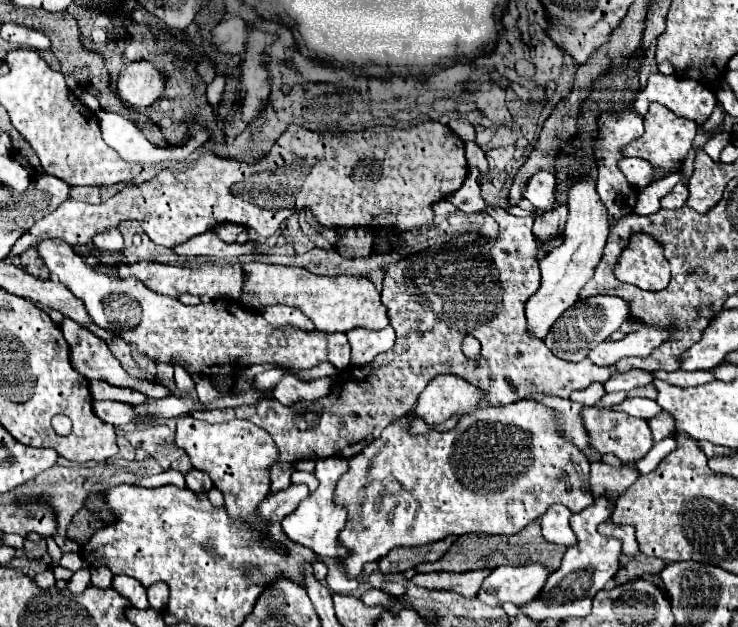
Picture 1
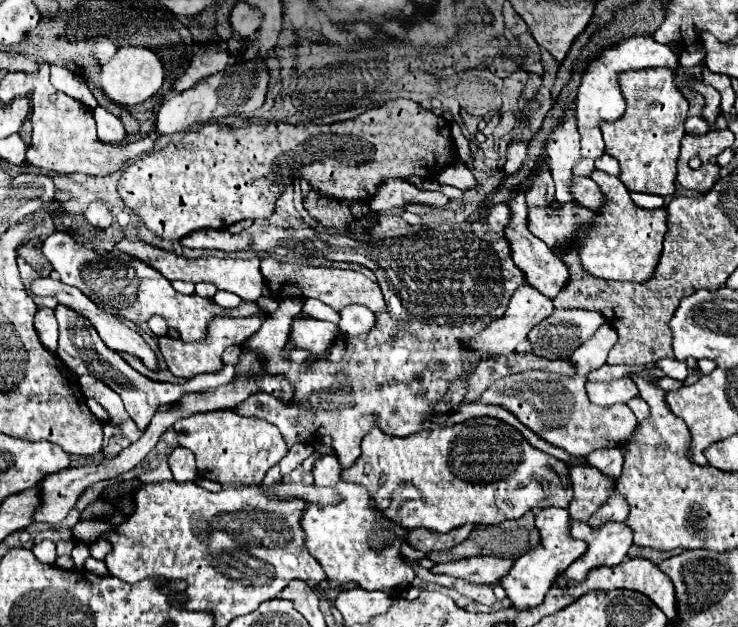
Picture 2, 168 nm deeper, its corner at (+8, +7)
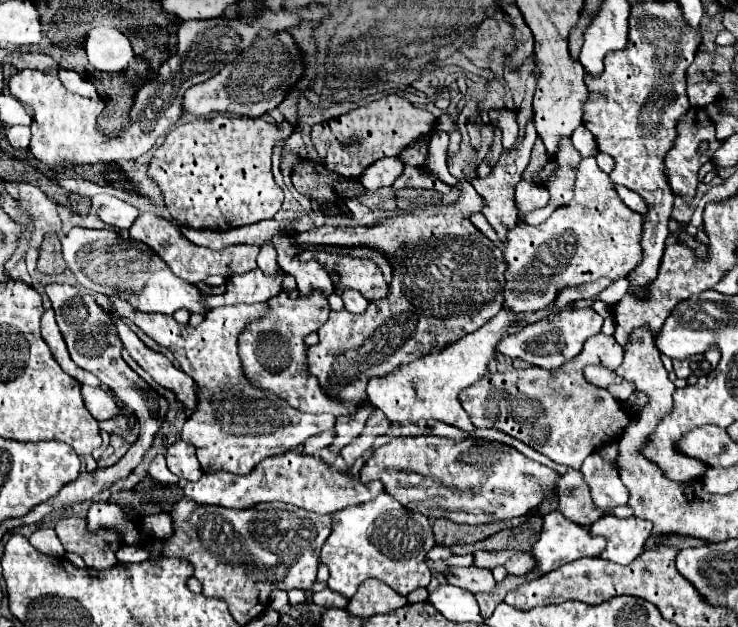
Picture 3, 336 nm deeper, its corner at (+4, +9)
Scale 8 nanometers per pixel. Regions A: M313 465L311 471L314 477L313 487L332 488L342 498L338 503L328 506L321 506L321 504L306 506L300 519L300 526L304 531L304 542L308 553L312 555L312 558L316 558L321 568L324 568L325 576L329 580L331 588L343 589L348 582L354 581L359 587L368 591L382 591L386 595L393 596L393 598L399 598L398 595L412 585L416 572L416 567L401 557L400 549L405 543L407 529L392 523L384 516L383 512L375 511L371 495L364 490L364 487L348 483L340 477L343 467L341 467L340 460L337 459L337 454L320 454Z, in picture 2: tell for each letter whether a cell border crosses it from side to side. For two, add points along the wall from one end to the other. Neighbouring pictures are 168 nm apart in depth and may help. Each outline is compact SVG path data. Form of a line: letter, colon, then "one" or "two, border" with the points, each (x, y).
A: one

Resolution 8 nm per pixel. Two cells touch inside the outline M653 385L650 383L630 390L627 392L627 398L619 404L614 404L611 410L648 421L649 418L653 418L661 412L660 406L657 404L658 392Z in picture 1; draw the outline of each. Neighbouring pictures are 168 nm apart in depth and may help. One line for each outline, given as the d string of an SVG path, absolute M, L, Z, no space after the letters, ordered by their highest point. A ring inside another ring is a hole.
M650 383L645 386L636 387L636 388L630 390L629 392L627 392L627 398L644 397L644 398L648 398L649 400L657 401L658 392L655 389L656 387L653 385L654 385L653 383Z
M631 397L625 398L624 401L619 404L614 404L611 410L628 414L637 418L644 418L647 421L649 418L653 418L656 414L661 412L659 404L655 400L649 400L648 398Z

